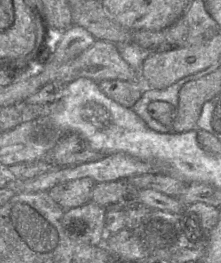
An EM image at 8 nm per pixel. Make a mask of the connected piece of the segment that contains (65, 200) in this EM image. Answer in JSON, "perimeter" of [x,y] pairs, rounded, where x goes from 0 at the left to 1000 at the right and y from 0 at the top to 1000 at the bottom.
{"perimeter":[[[385,673],[258,700],[217,734],[294,802],[403,768],[425,707],[430,688]]]}

